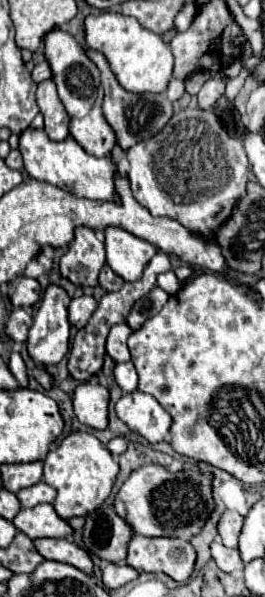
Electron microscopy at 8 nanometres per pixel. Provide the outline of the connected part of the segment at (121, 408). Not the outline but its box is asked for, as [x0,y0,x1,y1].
[115,391,171,443]

